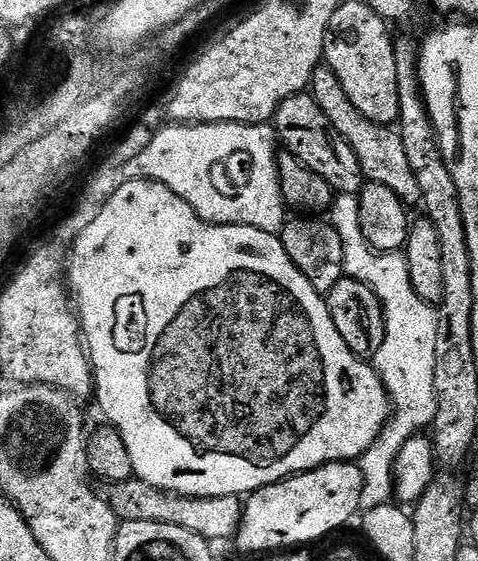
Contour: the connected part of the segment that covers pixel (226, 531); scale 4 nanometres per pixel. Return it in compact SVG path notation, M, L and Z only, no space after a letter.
M132 476L123 482L112 482L106 487L105 497L113 508L120 523L152 522L153 524L173 524L185 528L197 536L218 544L222 538L234 539L243 522L244 499L240 495L213 496L212 498L186 498L184 494L171 494L167 490L153 488L145 480Z

